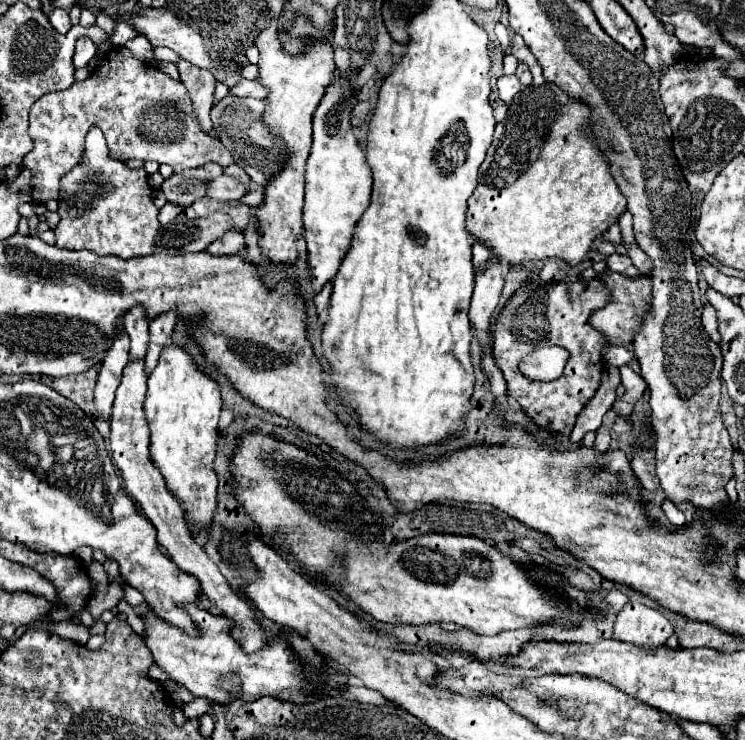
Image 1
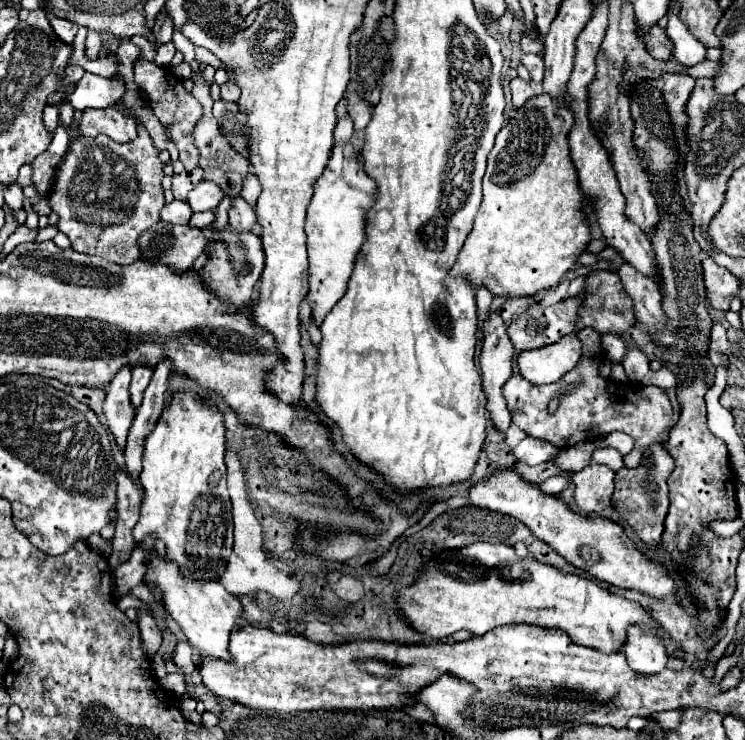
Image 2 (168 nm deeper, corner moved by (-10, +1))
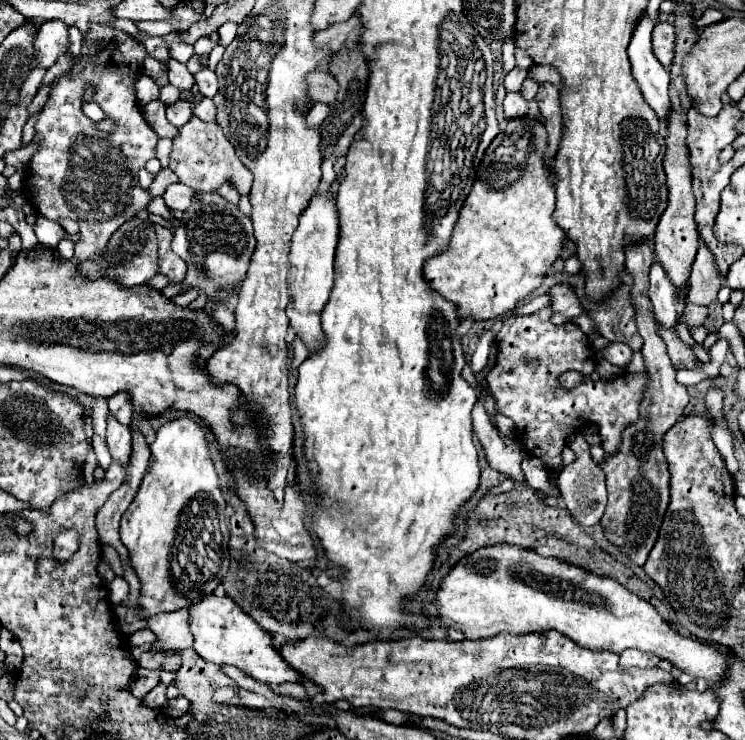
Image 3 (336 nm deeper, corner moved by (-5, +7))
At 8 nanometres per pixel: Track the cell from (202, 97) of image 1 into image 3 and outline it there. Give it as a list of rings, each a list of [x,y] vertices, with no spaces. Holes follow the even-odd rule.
[[[195,114],[185,126],[179,128],[179,134],[173,140],[169,168],[179,176],[183,184],[195,188],[197,192],[217,192],[225,182],[233,184],[241,194],[249,194],[251,190],[251,172],[237,158],[235,148],[227,140],[223,130],[217,124],[199,120]]]

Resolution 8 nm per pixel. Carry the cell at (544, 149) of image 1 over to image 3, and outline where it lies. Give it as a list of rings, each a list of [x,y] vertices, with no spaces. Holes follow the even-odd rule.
[[[529,114],[527,116],[519,116],[519,118],[511,118],[507,120],[507,126],[493,138],[493,142],[489,144],[481,164],[479,164],[479,172],[477,172],[477,180],[475,180],[475,186],[471,188],[461,212],[459,212],[459,220],[455,224],[455,232],[451,236],[451,244],[445,252],[441,252],[439,256],[433,256],[431,260],[427,260],[425,264],[425,270],[423,274],[427,276],[427,282],[431,284],[431,288],[435,288],[437,292],[441,292],[443,296],[447,296],[449,300],[453,300],[455,304],[459,304],[459,318],[467,318],[467,316],[473,316],[475,320],[489,320],[489,318],[499,318],[503,316],[505,312],[513,310],[515,304],[519,300],[523,300],[527,294],[531,294],[533,290],[537,290],[541,284],[543,284],[543,278],[547,276],[547,272],[551,270],[553,262],[561,256],[563,252],[563,242],[567,240],[563,228],[557,226],[557,222],[553,220],[553,212],[555,212],[555,174],[553,174],[553,168],[545,164],[545,150],[547,150],[547,130],[543,126],[543,122],[531,118]]]

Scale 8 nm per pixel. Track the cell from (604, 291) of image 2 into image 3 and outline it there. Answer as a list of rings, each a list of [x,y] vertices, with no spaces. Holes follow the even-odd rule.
[[[557,284],[549,290],[551,294],[551,308],[553,308],[553,322],[557,326],[565,326],[571,318],[577,318],[579,314],[585,314],[583,306],[579,304],[579,298],[571,284]]]

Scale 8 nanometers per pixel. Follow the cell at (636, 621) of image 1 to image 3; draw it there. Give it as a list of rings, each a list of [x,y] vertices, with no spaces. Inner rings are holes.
[[[625,650],[623,654],[619,654],[621,660],[621,668],[655,668],[659,664],[659,658],[655,654],[647,654],[643,650]]]

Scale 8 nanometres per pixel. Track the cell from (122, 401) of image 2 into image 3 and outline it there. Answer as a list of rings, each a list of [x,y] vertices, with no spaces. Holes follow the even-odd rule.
[[[109,414],[109,418],[107,418],[107,446],[115,460],[119,460],[121,464],[127,464],[131,450],[133,450],[131,448],[131,430],[127,426],[123,426],[113,414]]]

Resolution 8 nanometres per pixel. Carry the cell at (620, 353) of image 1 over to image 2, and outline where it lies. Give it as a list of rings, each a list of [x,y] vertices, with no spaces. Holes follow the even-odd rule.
[[[602,334],[602,348],[606,352],[606,356],[612,360],[612,362],[622,362],[624,358],[624,352],[626,352],[626,344],[620,336],[614,336],[614,334]]]

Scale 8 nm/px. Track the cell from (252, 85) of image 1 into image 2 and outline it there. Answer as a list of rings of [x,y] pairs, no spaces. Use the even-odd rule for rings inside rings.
[[[230,80],[220,86],[220,98],[222,98],[222,100],[232,100],[232,102],[236,102],[236,96],[240,96],[240,88],[236,88]]]

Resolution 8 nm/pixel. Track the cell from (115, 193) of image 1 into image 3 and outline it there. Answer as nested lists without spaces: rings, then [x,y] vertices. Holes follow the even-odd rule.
[[[91,28],[91,40],[83,42],[83,52],[81,56],[89,54],[89,64],[85,70],[77,76],[71,78],[69,74],[63,74],[55,80],[55,88],[51,88],[51,96],[47,104],[43,106],[39,114],[39,122],[35,126],[35,134],[41,140],[41,148],[35,152],[35,156],[29,162],[29,172],[27,180],[23,186],[23,196],[31,198],[33,206],[37,212],[49,220],[63,220],[63,218],[73,218],[79,224],[79,240],[75,242],[75,258],[79,262],[93,258],[95,254],[101,254],[107,250],[107,242],[115,234],[115,230],[137,216],[139,210],[147,208],[153,196],[139,186],[139,170],[145,168],[145,164],[155,158],[155,148],[159,142],[159,136],[155,130],[145,122],[139,104],[135,100],[133,92],[133,80],[141,68],[145,48],[127,32],[111,32],[111,28]],[[91,40],[107,40],[103,48],[95,48]],[[93,84],[97,94],[95,102],[103,108],[105,116],[113,116],[113,120],[119,124],[119,128],[113,134],[99,132],[95,130],[95,124],[83,114],[83,86]]]

